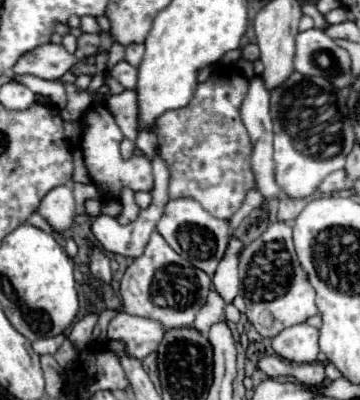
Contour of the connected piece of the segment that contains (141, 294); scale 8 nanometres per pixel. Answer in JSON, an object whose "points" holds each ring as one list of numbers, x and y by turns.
{"points":[[153,232,143,256,135,258,121,280,123,312,159,322,165,328,191,326,211,290,211,278,179,256,159,232]]}

